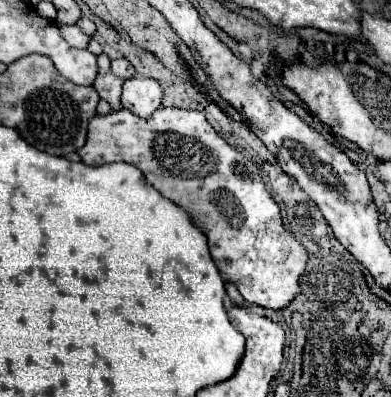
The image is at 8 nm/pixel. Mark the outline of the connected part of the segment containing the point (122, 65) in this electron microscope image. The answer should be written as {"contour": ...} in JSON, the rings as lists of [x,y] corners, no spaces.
{"contour":[[[114,59],[112,61],[112,73],[120,79],[130,79],[134,75],[134,67],[128,59]]]}

